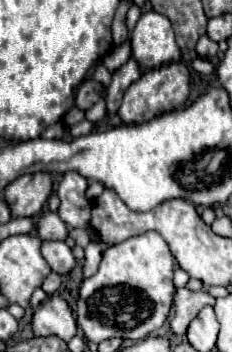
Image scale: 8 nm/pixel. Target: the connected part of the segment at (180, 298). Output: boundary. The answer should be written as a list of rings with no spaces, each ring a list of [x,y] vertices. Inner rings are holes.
[[[177,288],[173,294],[173,316],[169,320],[171,332],[175,336],[185,336],[189,322],[199,314],[199,310],[207,304],[213,306],[215,298],[207,292],[191,292],[187,288]]]

